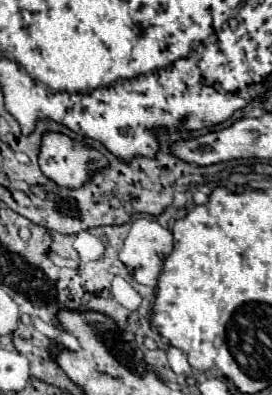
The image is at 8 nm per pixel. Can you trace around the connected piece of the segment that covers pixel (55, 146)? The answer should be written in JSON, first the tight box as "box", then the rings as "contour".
{"box":[39,133,107,189],"contour":[[[47,133],[39,153],[41,171],[57,185],[77,189],[91,177],[91,173],[103,169],[107,161],[99,157],[95,149],[75,143],[67,135]]]}

